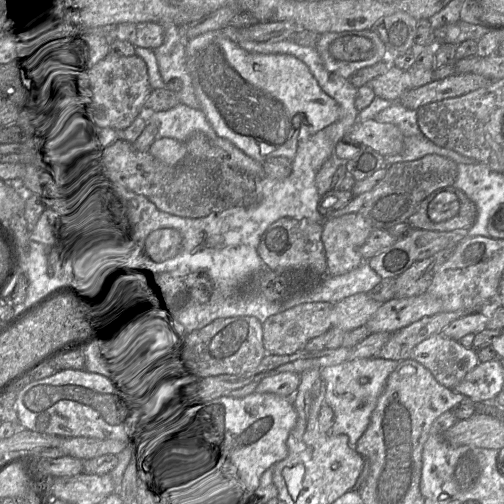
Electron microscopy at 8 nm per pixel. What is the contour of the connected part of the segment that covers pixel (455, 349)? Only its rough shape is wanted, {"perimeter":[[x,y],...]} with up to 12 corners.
{"perimeter":[[440,334],[409,359],[454,389],[480,363],[473,349]]}

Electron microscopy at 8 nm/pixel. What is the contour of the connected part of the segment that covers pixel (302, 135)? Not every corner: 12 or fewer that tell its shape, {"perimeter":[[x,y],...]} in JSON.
{"perimeter":[[218,30],[185,42],[215,133],[291,160],[339,118],[308,67]]}

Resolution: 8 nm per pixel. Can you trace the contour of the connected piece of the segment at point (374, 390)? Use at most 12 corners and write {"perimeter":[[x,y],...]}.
{"perimeter":[[362,358],[320,368],[327,434],[356,443],[399,361]]}

